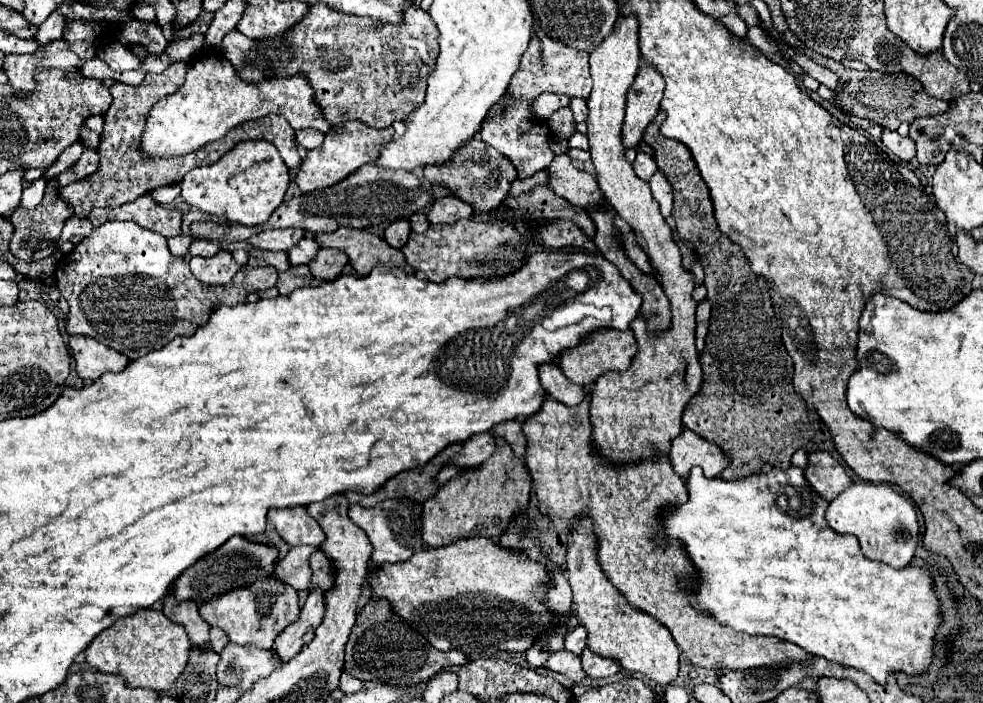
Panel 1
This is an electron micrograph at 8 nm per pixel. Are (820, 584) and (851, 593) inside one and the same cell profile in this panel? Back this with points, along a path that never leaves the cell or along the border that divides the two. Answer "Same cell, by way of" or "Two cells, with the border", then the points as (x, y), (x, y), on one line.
Same cell, by way of (836, 588)

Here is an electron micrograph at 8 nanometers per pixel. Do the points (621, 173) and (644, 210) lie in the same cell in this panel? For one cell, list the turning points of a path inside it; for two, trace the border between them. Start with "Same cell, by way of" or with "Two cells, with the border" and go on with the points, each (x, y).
Same cell, by way of (627, 195)

